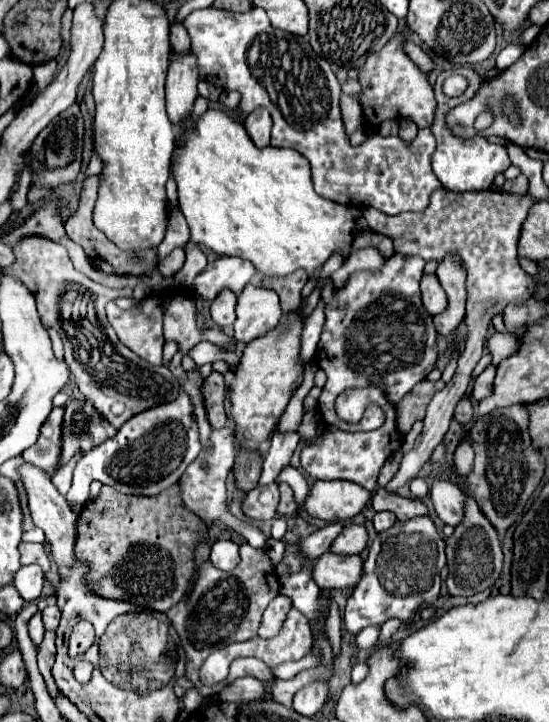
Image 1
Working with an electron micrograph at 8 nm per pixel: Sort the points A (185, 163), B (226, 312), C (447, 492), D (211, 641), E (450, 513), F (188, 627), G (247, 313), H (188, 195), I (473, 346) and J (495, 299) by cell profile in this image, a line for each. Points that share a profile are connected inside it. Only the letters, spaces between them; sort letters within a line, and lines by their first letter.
A H
B
C E
D F
G
I J

